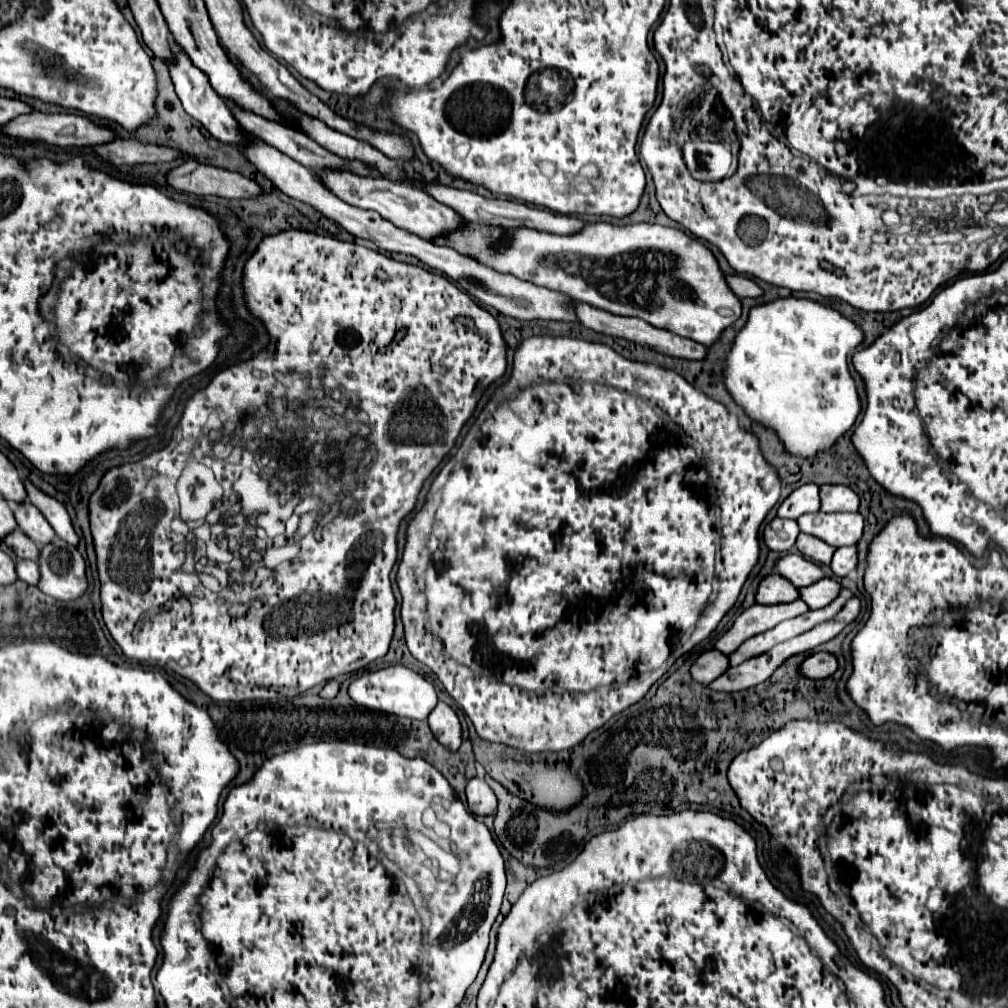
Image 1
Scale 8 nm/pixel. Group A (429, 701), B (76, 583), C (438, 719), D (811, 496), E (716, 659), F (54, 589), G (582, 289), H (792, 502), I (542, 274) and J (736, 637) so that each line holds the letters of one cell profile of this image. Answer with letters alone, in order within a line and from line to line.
A
B F
C
D H
E
G I
J

